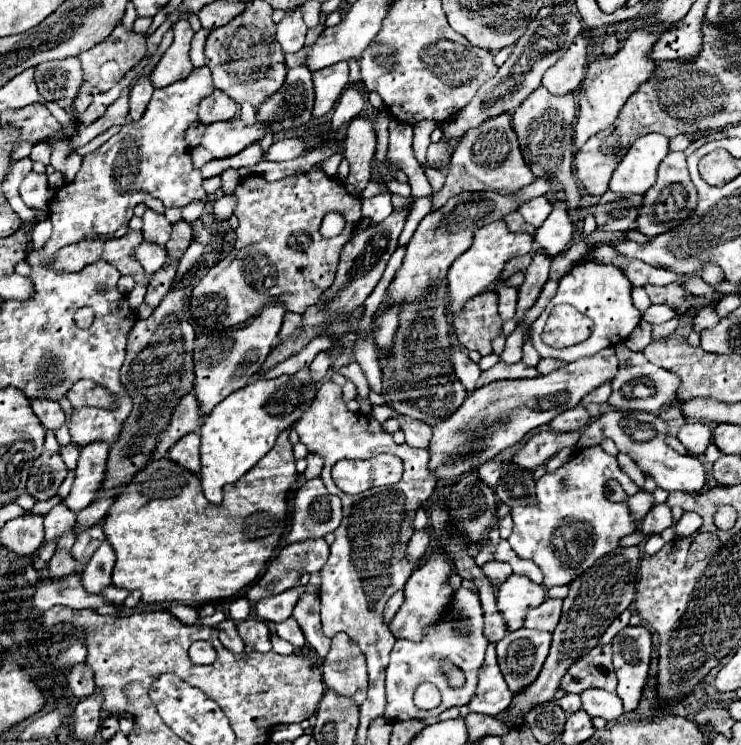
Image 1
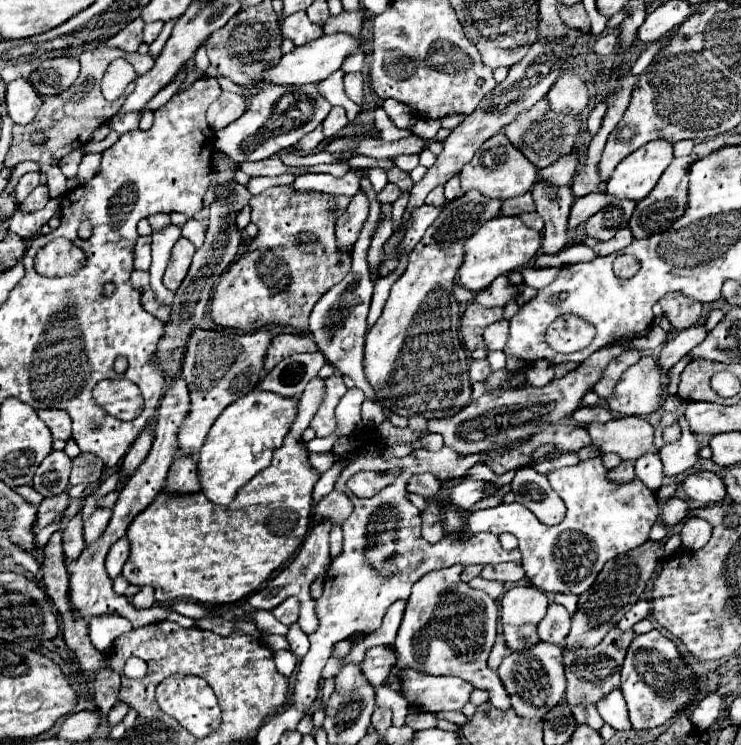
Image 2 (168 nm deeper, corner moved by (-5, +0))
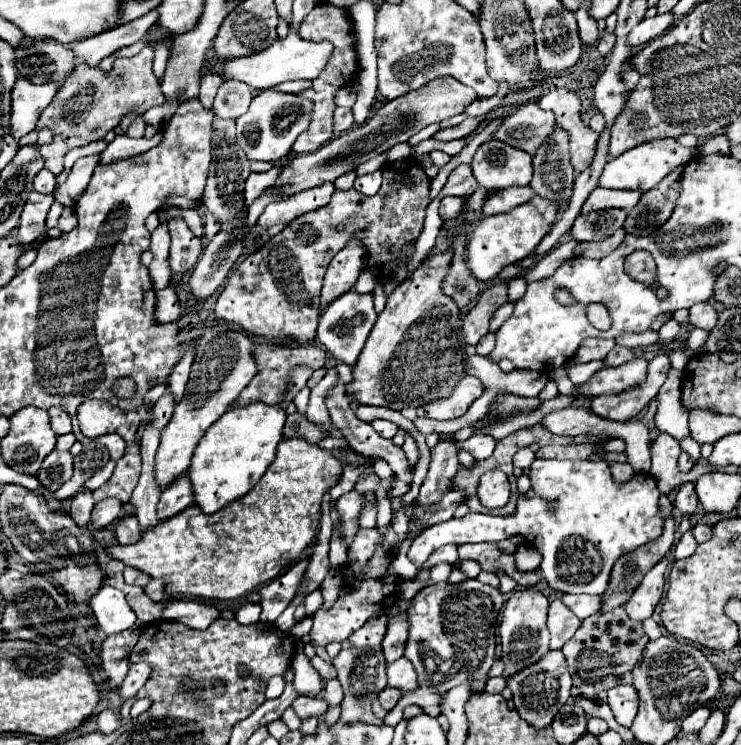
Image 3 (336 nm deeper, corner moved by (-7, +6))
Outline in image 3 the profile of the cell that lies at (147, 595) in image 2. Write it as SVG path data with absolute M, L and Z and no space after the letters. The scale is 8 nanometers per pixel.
M151 580L147 586L145 586L145 594L155 600L155 602L161 602L165 600L165 582L163 580Z

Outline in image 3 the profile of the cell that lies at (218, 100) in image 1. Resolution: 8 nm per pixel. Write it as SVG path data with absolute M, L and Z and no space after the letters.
M225 80L215 96L213 110L221 118L239 118L257 96L257 90L239 82L239 80Z

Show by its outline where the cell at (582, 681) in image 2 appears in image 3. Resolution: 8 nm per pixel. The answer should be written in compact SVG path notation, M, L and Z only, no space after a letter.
M615 608L613 612L597 612L583 620L575 636L563 646L563 654L573 676L573 700L585 710L587 716L595 718L613 718L607 706L607 690L617 684L633 684L631 672L641 660L643 646L649 642L649 636L643 632L641 622L629 620L625 608Z

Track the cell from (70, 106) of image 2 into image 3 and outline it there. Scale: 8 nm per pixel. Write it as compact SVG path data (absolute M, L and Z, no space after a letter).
M145 46L133 58L117 58L111 74L103 74L95 66L79 64L73 76L57 92L53 102L43 110L37 128L31 134L23 136L19 144L35 144L37 132L41 128L49 128L53 132L53 142L41 146L41 154L45 158L45 168L59 176L63 172L63 158L71 148L103 140L105 134L111 132L125 114L143 116L149 108L161 106L163 102L165 96L153 74L153 48L149 46Z

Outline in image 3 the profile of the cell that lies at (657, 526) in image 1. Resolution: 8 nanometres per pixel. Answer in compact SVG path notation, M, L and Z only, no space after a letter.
M687 482L683 486L679 486L677 494L675 494L675 508L681 512L681 514L695 514L697 510L697 492L695 492L695 484L693 482Z

